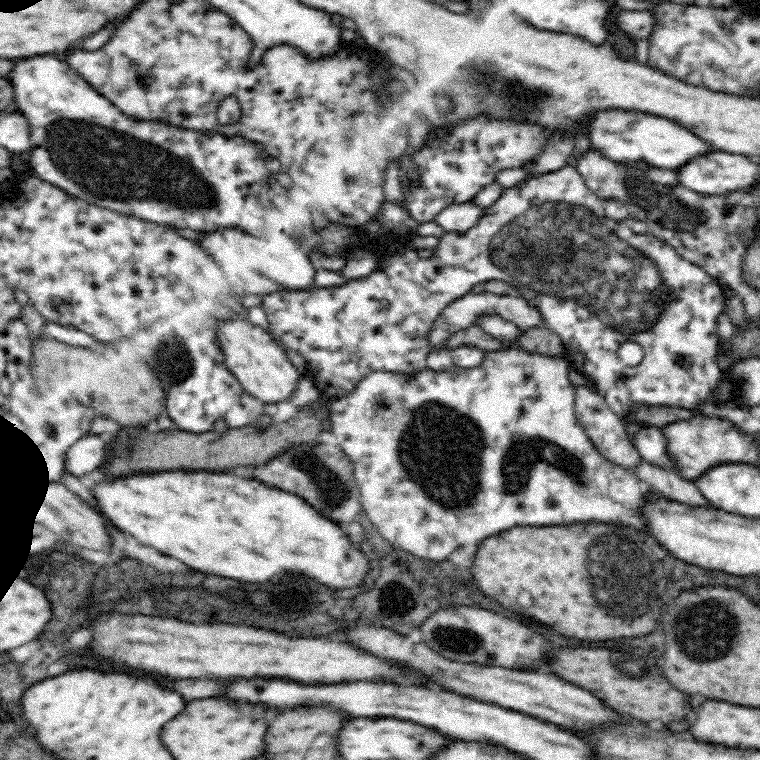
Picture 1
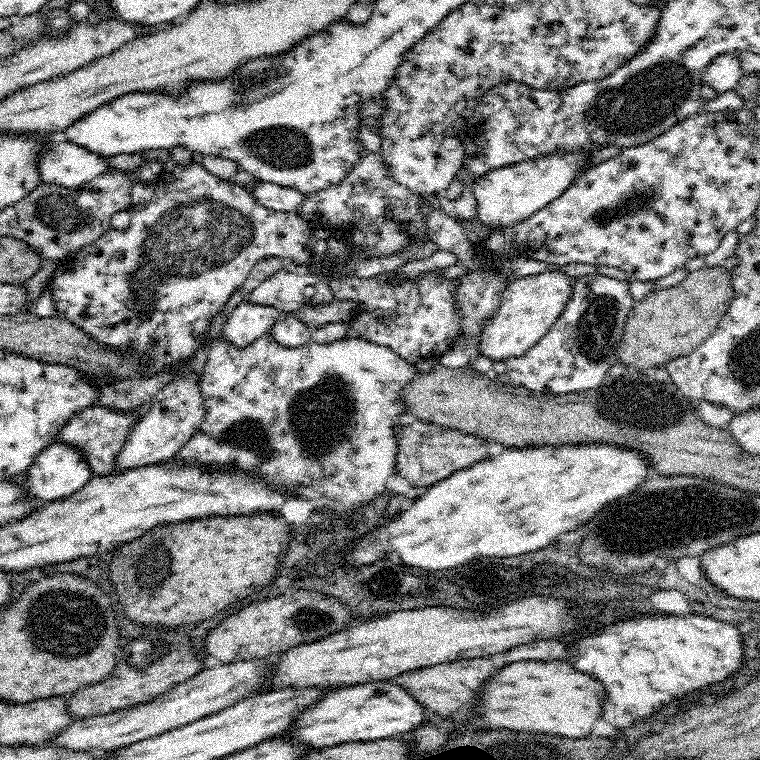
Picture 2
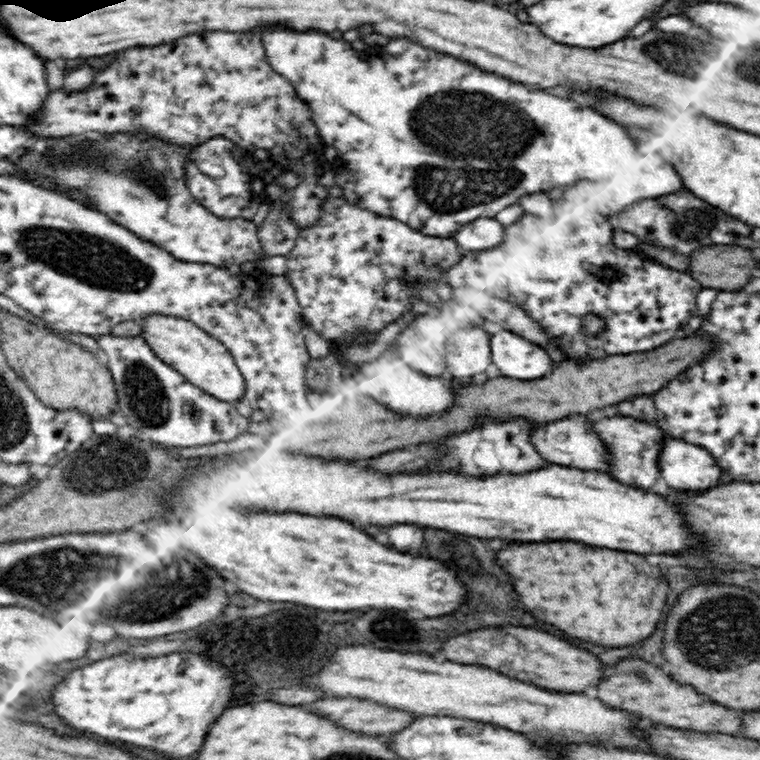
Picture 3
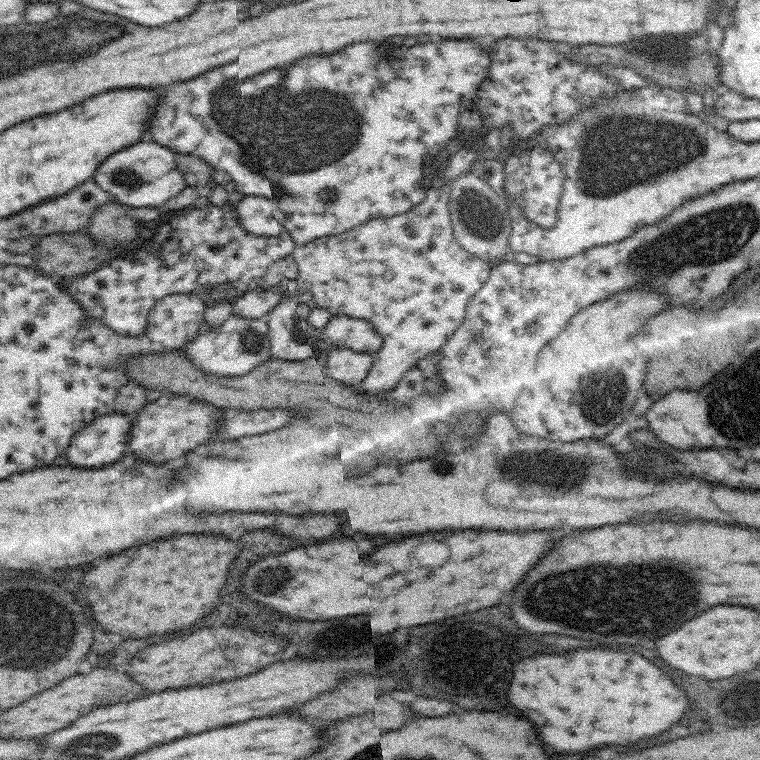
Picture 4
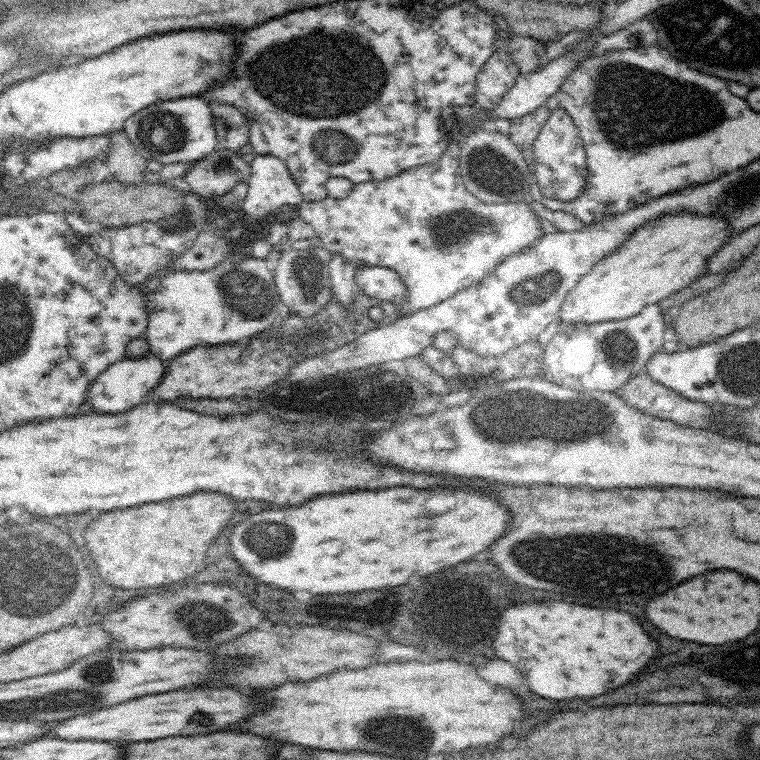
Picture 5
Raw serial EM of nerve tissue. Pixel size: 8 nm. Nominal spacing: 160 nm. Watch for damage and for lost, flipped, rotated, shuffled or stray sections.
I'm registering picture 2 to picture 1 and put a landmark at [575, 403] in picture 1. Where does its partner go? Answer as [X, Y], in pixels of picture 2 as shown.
[194, 384]

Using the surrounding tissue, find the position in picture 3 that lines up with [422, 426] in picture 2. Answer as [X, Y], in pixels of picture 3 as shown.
[338, 458]

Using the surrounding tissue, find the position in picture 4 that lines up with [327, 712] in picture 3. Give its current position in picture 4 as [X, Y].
[439, 718]

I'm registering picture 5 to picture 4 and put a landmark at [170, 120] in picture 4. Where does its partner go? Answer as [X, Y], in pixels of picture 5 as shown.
[197, 74]

